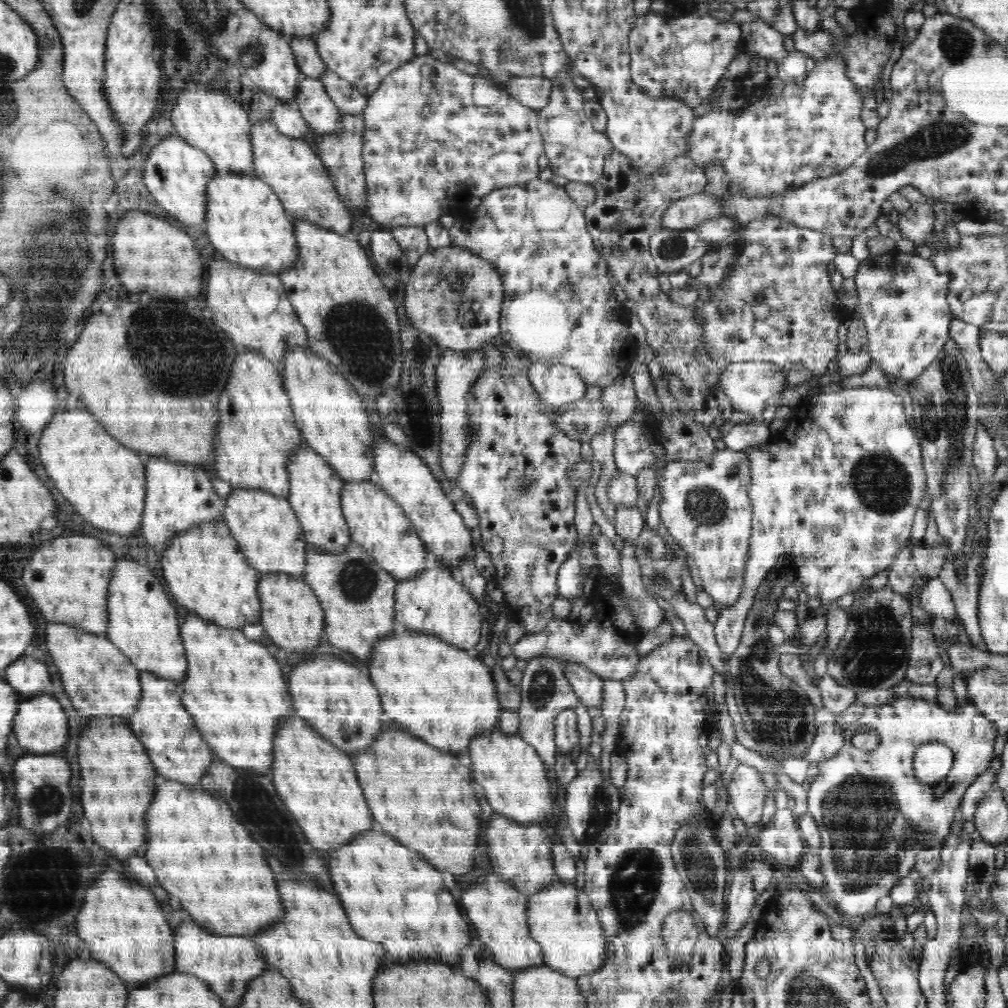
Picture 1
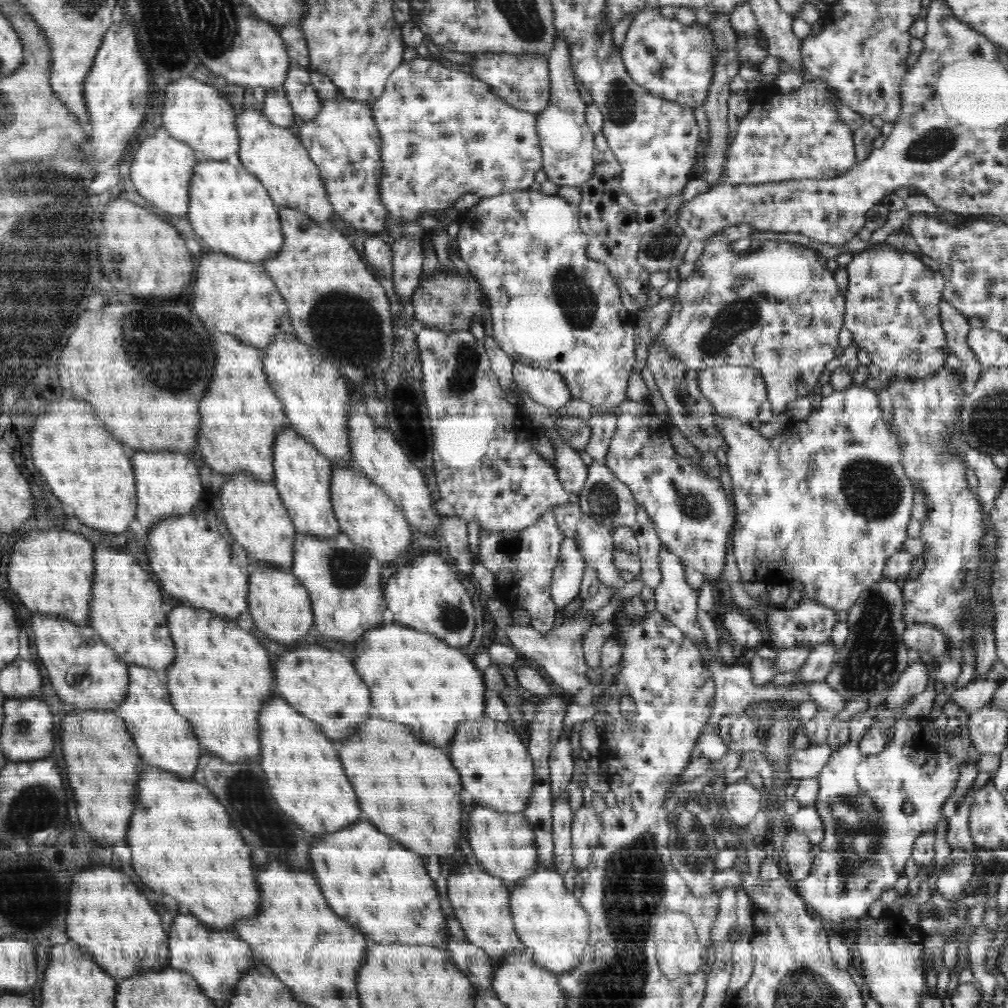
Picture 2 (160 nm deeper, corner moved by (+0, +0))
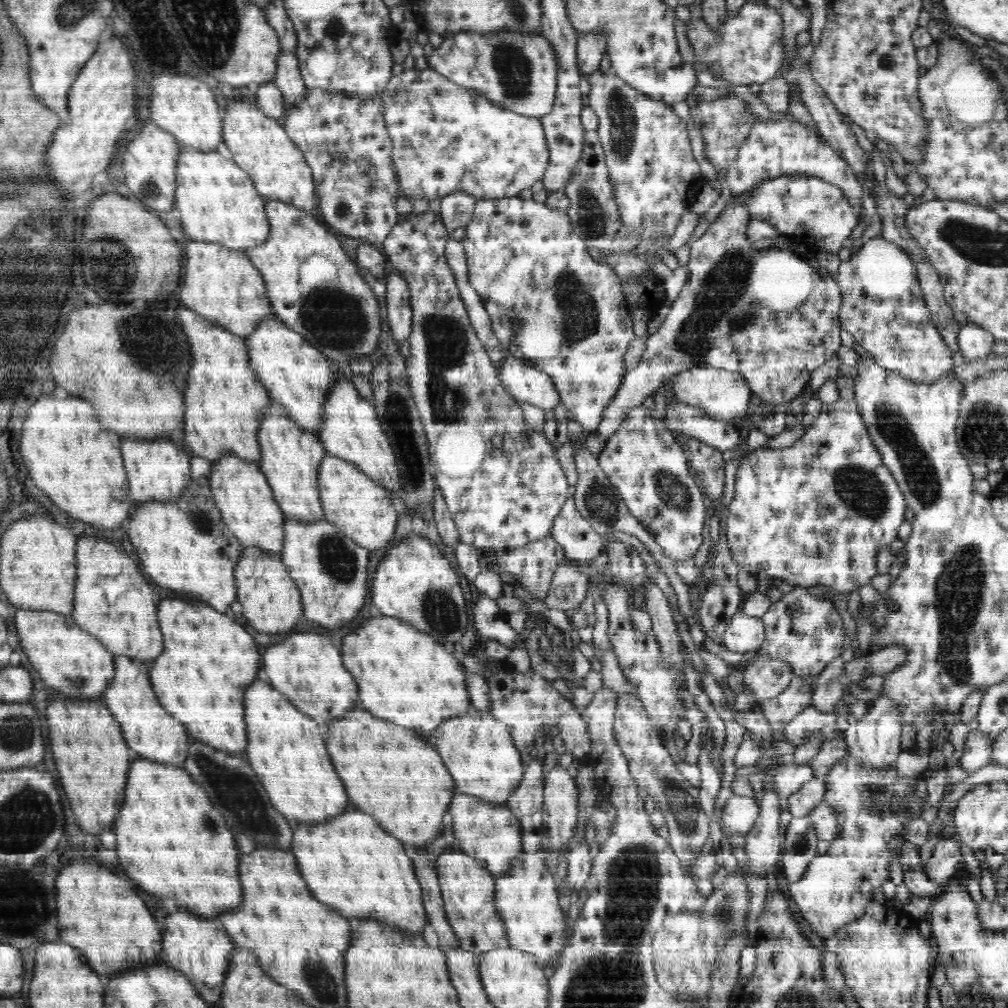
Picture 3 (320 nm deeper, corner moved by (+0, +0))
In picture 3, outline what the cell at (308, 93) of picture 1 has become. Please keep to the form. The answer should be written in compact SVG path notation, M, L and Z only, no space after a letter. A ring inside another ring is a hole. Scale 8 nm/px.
M281 50L277 56L275 85L282 91L285 102L298 104L308 88L301 76L300 65L294 53Z

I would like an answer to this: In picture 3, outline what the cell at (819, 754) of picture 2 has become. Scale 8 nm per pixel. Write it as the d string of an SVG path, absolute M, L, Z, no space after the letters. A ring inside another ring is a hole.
M810 764L779 766L774 772L764 770L763 792L774 790L780 798L788 798L802 788L802 784L813 780Z

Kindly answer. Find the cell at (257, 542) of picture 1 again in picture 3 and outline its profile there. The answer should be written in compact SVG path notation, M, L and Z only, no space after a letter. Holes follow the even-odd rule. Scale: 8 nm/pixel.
M222 455L211 462L209 487L216 506L228 529L242 547L258 547L280 557L284 540L285 514L274 498L271 486L256 463L244 461L236 455Z

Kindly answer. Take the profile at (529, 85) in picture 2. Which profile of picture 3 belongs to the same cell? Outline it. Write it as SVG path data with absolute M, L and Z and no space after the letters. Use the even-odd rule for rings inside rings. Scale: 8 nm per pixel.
M504 29L490 34L463 32L442 37L442 43L426 54L429 68L458 86L470 88L473 96L483 96L496 102L504 110L539 119L552 112L558 84L558 60L552 43L544 35L536 32L522 35Z

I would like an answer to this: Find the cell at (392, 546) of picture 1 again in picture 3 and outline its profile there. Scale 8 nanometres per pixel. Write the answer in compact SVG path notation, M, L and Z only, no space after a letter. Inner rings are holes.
M327 454L318 469L317 489L325 519L362 548L376 550L387 546L393 539L398 513L392 507L389 492L378 486L354 463Z

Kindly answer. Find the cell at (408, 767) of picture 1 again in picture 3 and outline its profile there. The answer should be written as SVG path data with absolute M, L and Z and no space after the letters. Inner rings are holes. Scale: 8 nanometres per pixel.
M349 710L342 718L328 724L330 738L326 740L326 749L337 775L342 778L350 802L366 814L372 814L374 820L394 838L398 838L411 850L422 848L426 843L441 835L442 818L448 812L456 794L454 779L439 752L430 742L420 740L414 730L394 726L382 718L374 718L366 710Z

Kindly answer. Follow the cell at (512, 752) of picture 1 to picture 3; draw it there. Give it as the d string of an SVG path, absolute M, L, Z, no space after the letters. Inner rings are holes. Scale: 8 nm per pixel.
M471 711L447 718L436 728L431 743L454 779L456 793L504 806L524 778L521 753L514 747L511 730L491 713Z

